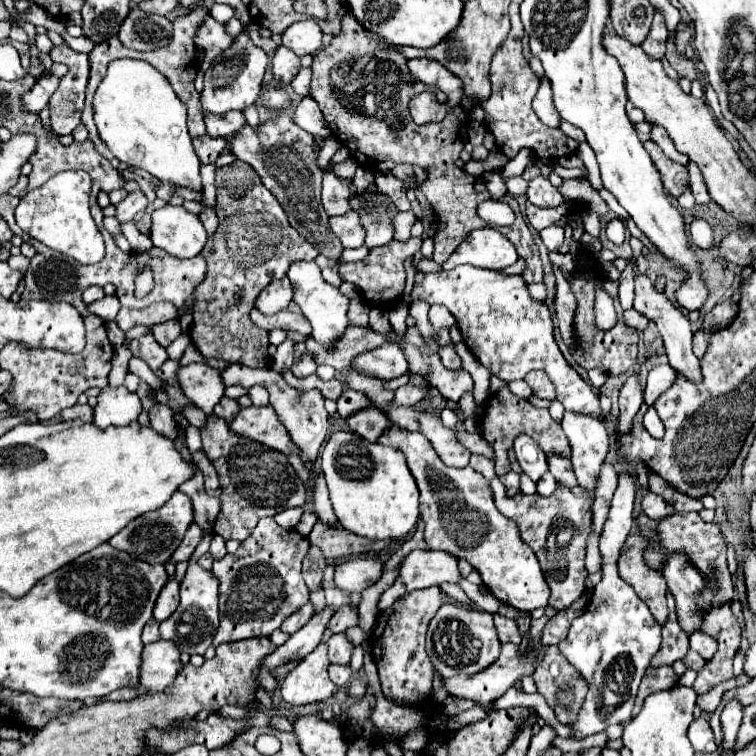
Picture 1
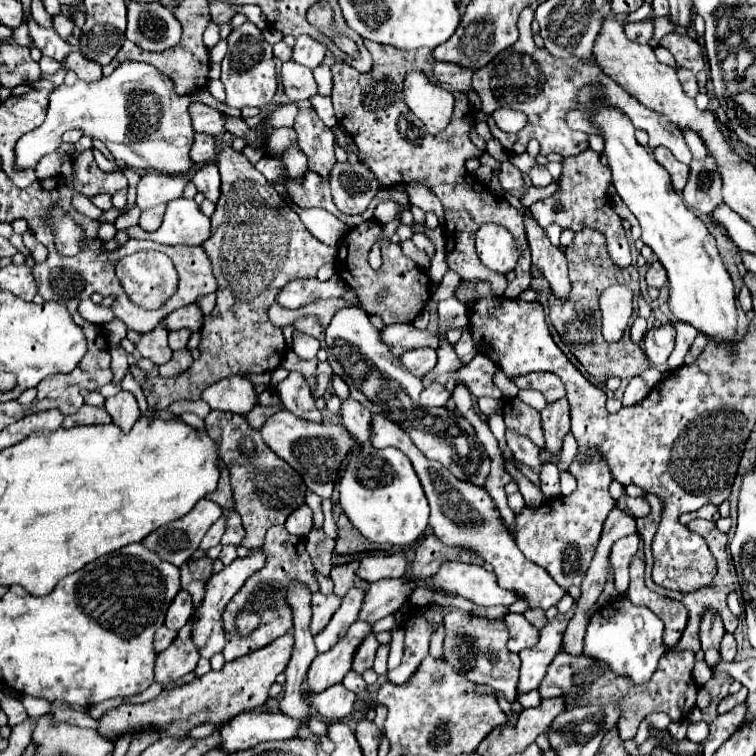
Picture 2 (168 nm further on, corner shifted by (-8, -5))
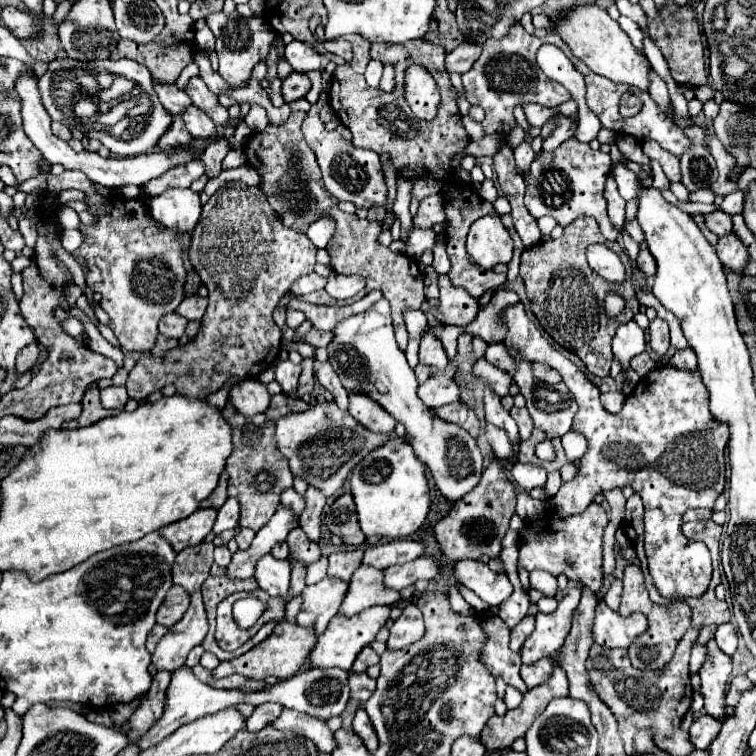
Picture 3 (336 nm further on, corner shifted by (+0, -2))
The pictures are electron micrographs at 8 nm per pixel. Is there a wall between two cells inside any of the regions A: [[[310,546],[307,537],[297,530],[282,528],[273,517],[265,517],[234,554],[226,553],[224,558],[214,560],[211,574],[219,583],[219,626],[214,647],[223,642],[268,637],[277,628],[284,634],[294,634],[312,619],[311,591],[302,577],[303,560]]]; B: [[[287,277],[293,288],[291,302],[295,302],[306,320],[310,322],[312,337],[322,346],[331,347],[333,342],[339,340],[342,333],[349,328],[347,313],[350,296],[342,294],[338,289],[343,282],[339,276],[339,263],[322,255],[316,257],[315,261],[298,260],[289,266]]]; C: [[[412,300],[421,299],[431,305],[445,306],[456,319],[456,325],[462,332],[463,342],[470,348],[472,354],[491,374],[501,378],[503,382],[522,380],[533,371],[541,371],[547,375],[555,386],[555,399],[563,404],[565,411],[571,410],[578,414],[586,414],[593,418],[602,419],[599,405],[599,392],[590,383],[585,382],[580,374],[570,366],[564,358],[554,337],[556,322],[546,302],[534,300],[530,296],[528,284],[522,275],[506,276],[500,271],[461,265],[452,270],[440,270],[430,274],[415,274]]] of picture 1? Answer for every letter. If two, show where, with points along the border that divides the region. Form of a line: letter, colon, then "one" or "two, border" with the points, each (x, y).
A: two, border (308, 603), (294, 611), (280, 627)
B: two, border (315, 261), (321, 276), (337, 288)
C: one

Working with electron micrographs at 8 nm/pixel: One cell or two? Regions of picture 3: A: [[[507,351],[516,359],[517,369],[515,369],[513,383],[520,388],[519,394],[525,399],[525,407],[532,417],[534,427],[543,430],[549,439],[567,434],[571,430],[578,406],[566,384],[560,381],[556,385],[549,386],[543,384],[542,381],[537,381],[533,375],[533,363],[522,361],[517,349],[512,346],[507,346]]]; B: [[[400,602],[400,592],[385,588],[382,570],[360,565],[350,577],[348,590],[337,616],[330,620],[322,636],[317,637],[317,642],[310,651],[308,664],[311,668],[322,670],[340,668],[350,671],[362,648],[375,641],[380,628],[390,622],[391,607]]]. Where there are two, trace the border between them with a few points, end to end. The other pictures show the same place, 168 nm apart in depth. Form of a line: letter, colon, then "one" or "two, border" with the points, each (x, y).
A: one
B: two, border (391, 606), (389, 604), (374, 604), (350, 616), (337, 615)

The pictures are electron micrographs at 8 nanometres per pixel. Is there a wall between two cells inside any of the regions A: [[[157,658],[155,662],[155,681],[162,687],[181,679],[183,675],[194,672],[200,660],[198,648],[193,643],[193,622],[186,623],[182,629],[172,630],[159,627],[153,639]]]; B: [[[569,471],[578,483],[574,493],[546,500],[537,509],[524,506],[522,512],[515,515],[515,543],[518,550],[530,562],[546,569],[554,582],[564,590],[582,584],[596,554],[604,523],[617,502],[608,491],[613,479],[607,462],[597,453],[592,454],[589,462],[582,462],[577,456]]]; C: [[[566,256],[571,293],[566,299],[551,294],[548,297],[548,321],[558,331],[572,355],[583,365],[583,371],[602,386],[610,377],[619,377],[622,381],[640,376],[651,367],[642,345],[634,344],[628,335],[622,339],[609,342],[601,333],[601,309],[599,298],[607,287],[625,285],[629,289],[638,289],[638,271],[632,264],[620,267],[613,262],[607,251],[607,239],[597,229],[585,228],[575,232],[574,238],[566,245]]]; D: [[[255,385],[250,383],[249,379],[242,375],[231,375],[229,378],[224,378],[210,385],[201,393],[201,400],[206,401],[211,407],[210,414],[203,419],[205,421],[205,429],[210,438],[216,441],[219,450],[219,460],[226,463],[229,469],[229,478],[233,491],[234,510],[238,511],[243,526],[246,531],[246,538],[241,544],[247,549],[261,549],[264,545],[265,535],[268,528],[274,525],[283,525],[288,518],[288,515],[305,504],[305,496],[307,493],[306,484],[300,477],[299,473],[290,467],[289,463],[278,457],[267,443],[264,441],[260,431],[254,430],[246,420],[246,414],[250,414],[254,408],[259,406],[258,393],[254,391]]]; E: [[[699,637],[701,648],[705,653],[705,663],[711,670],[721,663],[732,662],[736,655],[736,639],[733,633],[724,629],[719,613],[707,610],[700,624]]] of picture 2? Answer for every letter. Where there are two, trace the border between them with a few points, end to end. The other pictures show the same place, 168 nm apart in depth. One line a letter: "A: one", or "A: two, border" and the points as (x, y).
A: two, border (177, 632), (170, 644), (165, 649), (156, 653)
B: one
C: one
D: two, border (211, 410), (218, 409), (220, 411), (239, 413), (244, 416)
E: two, border (726, 632), (721, 638), (719, 646), (719, 654), (723, 662)

